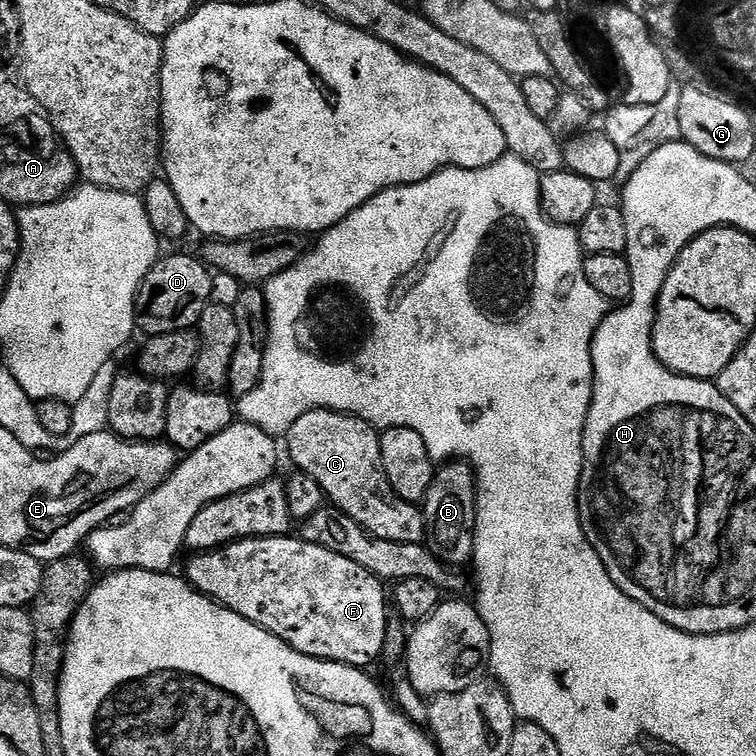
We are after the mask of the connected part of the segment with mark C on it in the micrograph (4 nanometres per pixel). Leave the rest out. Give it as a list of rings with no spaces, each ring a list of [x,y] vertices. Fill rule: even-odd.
[[[315,408],[302,418],[298,418],[288,427],[288,456],[296,463],[299,471],[310,474],[318,486],[322,486],[327,503],[331,507],[342,510],[358,526],[362,526],[372,536],[386,538],[386,542],[410,542],[411,544],[424,544],[426,533],[424,531],[424,514],[417,505],[406,502],[394,494],[390,482],[382,466],[382,450],[380,449],[380,432],[371,424],[357,416],[347,416],[344,412],[332,412],[328,408]]]

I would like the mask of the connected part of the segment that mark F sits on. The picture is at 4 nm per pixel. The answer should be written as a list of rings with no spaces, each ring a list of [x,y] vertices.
[[[289,534],[235,540],[234,543],[224,544],[211,552],[198,552],[187,558],[186,579],[197,592],[204,593],[234,614],[254,622],[259,628],[274,634],[302,654],[363,669],[367,669],[368,664],[374,663],[376,659],[379,661],[384,655],[390,619],[390,600],[386,595],[385,585],[378,577],[362,570],[358,562],[350,562],[350,558],[334,554],[334,550],[314,546]]]

